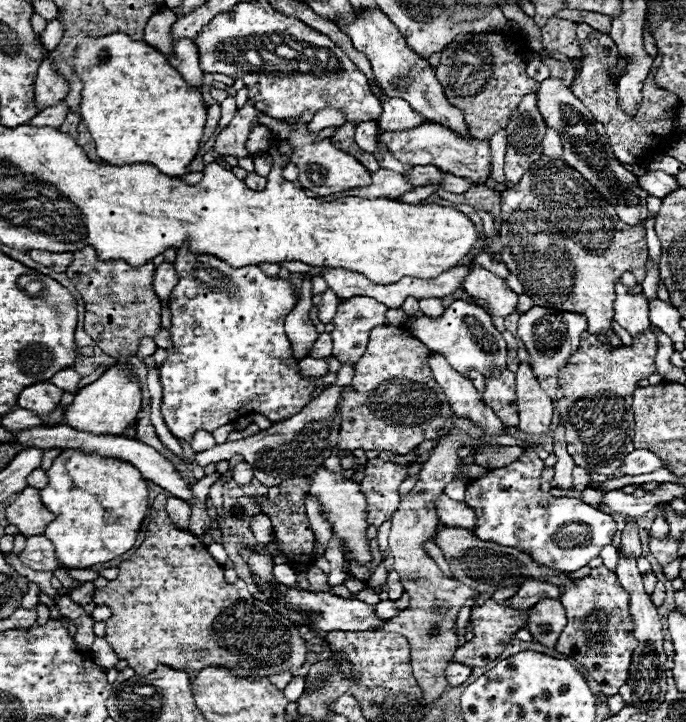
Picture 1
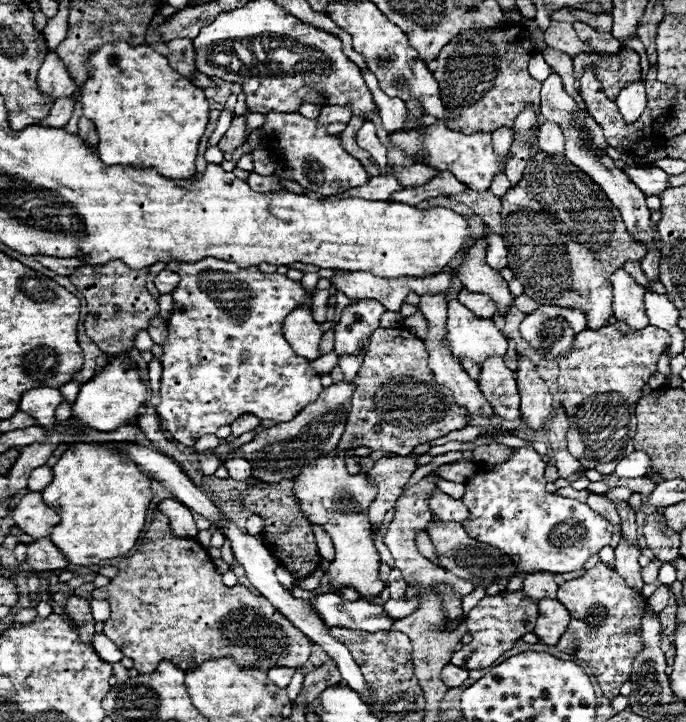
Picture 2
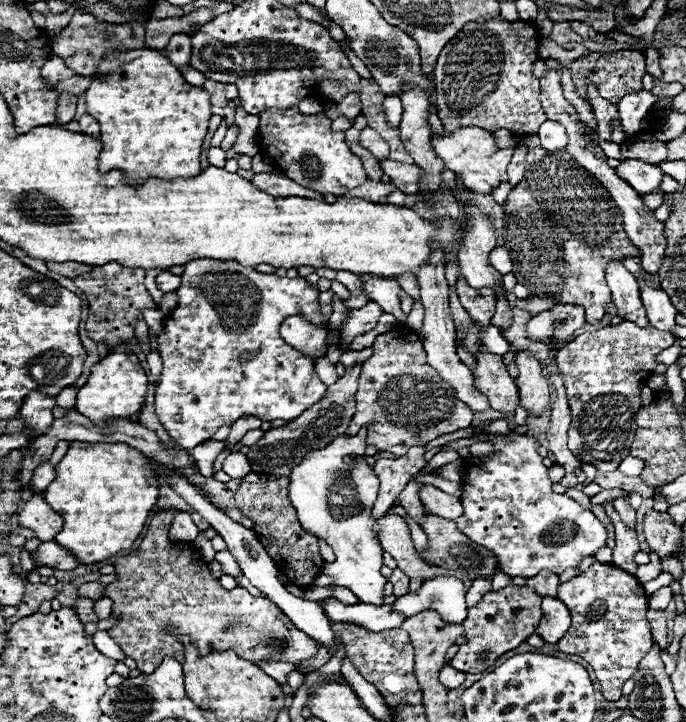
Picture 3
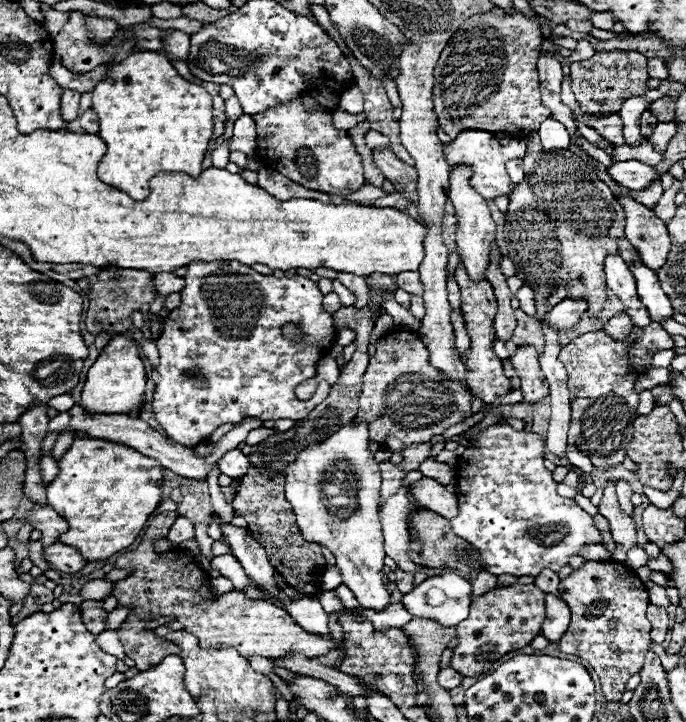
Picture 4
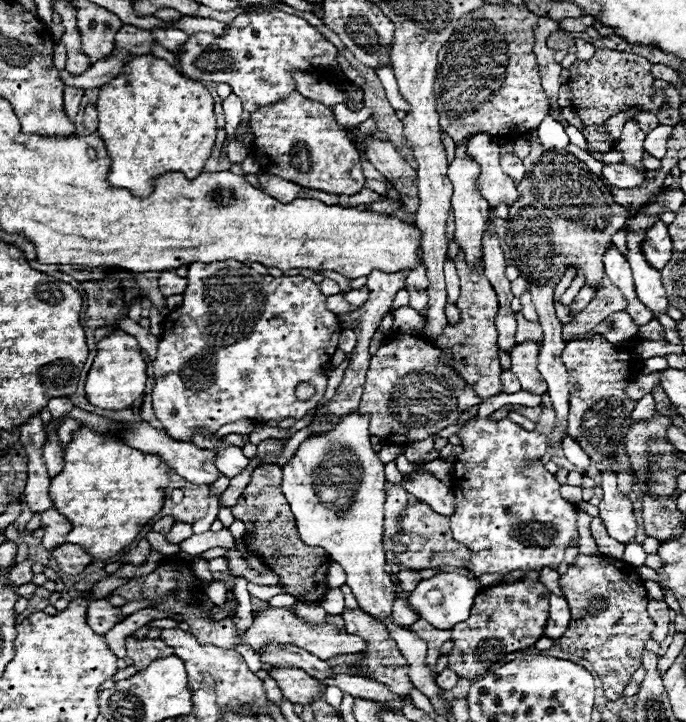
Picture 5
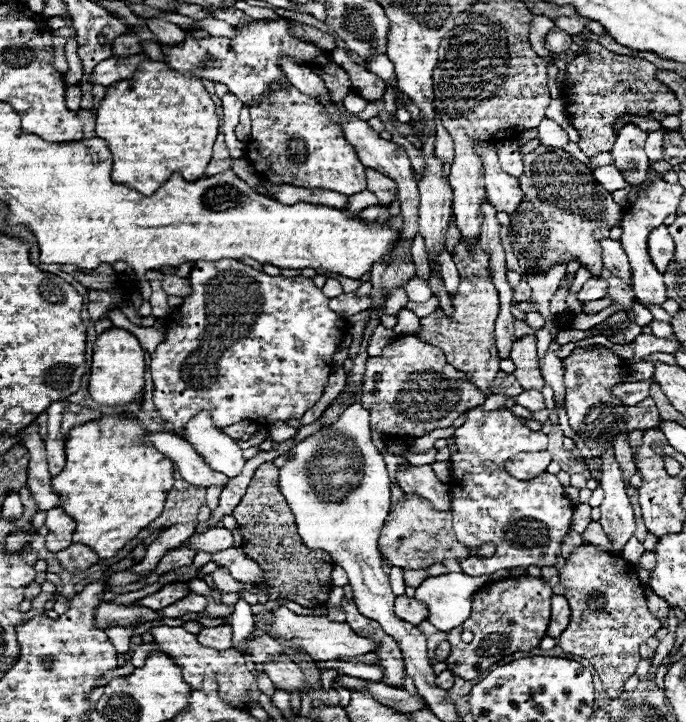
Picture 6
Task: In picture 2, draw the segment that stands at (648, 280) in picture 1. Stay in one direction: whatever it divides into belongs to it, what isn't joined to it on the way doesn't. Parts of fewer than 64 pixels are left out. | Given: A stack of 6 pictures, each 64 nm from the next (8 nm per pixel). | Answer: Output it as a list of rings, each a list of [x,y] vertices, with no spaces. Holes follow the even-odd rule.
[[[550,74],[544,82],[542,82],[542,100],[540,100],[540,114],[544,116],[546,122],[554,122],[562,128],[562,134],[566,138],[566,150],[564,150],[564,156],[568,162],[576,164],[586,176],[590,176],[600,188],[602,192],[608,196],[608,200],[612,200],[612,204],[620,210],[622,214],[622,220],[626,224],[626,228],[636,236],[636,240],[644,240],[646,248],[648,248],[648,254],[644,256],[642,260],[642,270],[646,274],[646,278],[652,282],[652,280],[658,280],[658,262],[660,262],[660,236],[656,232],[656,226],[650,224],[650,210],[646,208],[646,196],[644,192],[640,192],[636,188],[636,184],[632,184],[632,180],[628,180],[626,172],[622,172],[622,168],[618,168],[614,164],[614,160],[606,154],[606,148],[608,148],[608,142],[602,134],[602,128],[600,124],[596,124],[596,120],[592,120],[592,116],[582,110],[576,100],[562,88],[562,82],[560,82],[560,76],[558,74]]]

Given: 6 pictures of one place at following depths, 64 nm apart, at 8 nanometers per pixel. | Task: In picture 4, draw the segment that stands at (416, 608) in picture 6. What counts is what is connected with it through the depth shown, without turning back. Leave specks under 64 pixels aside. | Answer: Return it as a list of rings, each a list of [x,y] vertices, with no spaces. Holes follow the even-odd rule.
[[[400,602],[396,604],[390,604],[388,608],[380,610],[380,612],[372,612],[370,608],[354,608],[354,610],[348,610],[348,608],[342,608],[338,612],[334,612],[338,618],[340,616],[358,616],[358,618],[366,618],[372,622],[374,628],[402,628],[406,622],[412,620],[412,616],[404,610],[404,606]]]

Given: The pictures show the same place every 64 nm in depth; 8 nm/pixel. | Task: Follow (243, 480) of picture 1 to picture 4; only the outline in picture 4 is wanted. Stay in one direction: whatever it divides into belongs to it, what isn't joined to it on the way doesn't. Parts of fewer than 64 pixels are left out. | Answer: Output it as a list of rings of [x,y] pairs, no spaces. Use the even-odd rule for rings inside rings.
[[[238,448],[226,452],[220,458],[220,472],[224,472],[230,478],[242,478],[248,472],[248,468],[250,468],[248,456],[244,456],[242,450],[238,450]]]

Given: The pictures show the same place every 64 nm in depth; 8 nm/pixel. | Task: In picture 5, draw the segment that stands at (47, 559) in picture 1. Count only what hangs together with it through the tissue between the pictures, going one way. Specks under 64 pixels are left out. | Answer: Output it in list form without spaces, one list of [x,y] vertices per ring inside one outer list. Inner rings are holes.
[[[60,544],[58,548],[50,550],[50,554],[64,574],[80,574],[92,562],[92,556],[88,556],[76,544]]]

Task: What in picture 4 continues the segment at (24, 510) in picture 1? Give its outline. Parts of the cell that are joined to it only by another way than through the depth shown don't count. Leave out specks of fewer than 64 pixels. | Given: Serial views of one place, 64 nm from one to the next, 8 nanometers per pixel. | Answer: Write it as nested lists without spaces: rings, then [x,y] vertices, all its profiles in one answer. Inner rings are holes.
[[[34,504],[32,510],[28,510],[26,514],[26,522],[34,526],[34,530],[42,532],[42,544],[54,544],[58,540],[60,534],[64,534],[68,530],[68,522],[56,514],[50,506],[40,506]]]

